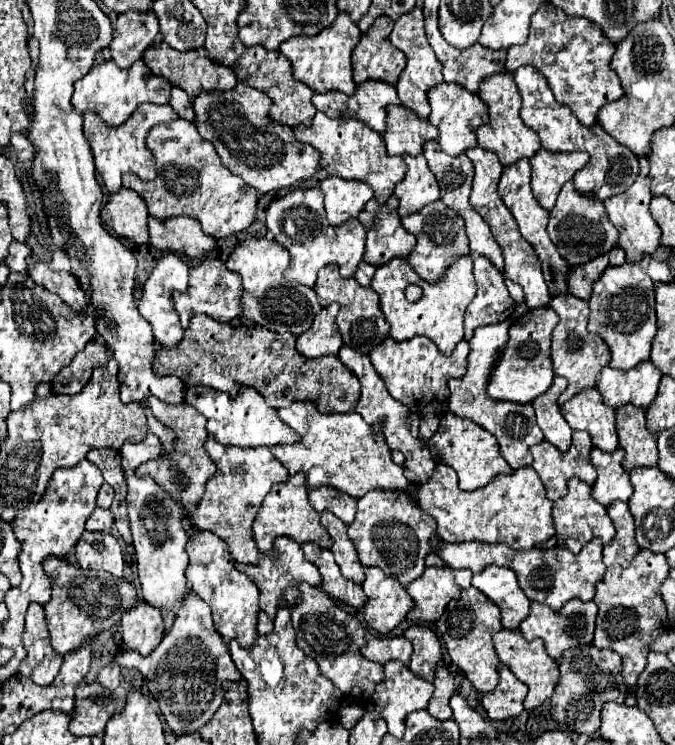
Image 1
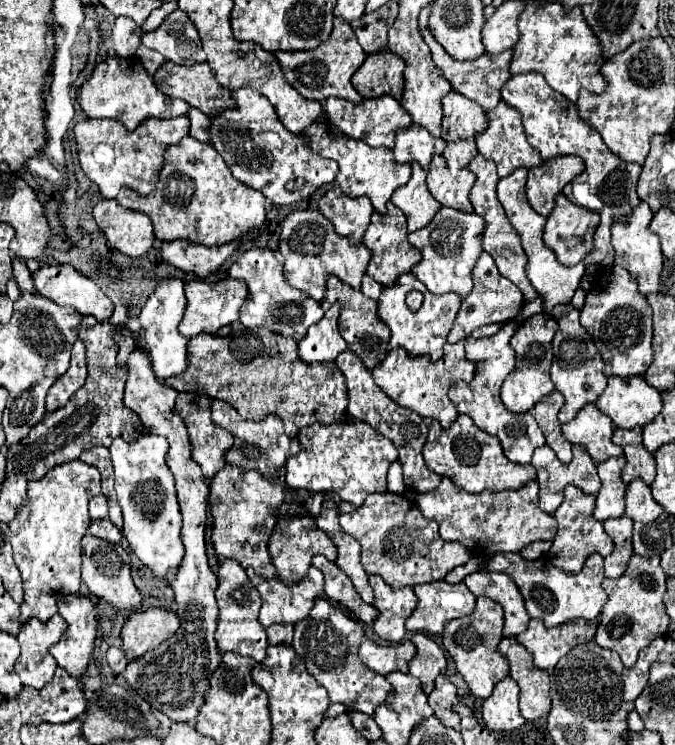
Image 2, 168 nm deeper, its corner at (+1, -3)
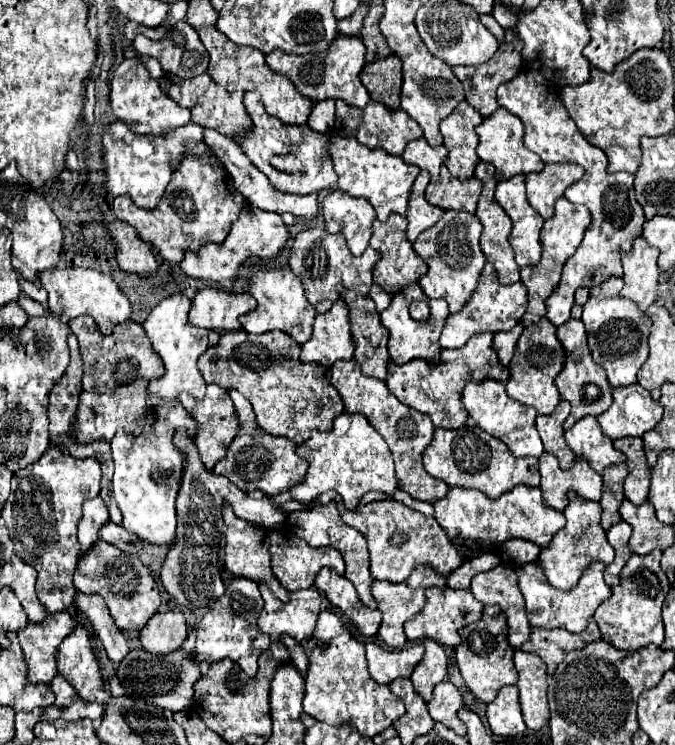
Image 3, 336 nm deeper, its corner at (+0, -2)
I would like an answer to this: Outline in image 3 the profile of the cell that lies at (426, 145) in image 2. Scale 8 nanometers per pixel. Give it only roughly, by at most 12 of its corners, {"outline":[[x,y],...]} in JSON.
{"outline":[[416,139],[408,143],[402,159],[430,171],[436,181],[444,161],[444,145],[428,145]]}

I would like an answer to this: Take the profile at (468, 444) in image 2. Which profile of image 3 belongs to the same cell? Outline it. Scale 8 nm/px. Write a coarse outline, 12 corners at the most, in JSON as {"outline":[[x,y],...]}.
{"outline":[[470,425],[436,429],[424,467],[450,487],[498,499],[538,487],[538,459],[516,459]]}

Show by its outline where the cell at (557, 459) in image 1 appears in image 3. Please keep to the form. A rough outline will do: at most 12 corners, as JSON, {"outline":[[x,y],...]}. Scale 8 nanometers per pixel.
{"outline":[[540,457],[542,503],[564,511],[568,491],[600,501],[602,477],[584,457],[560,469]]}

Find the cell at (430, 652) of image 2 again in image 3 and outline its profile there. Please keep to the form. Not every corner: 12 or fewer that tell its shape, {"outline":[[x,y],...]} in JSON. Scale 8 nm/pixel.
{"outline":[[436,641],[412,671],[416,693],[428,703],[436,683],[446,679],[448,659]]}

